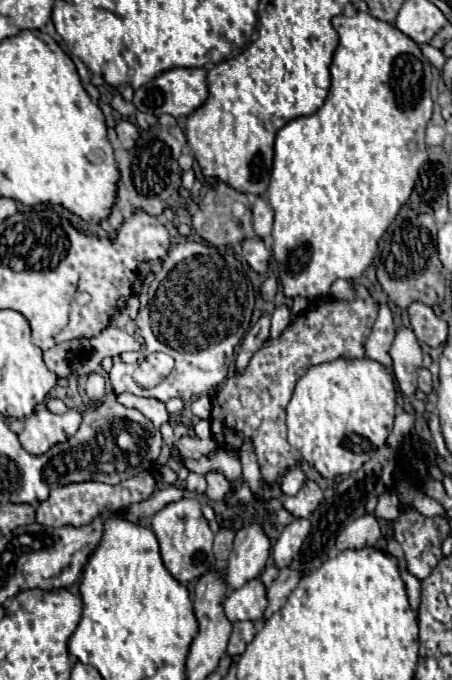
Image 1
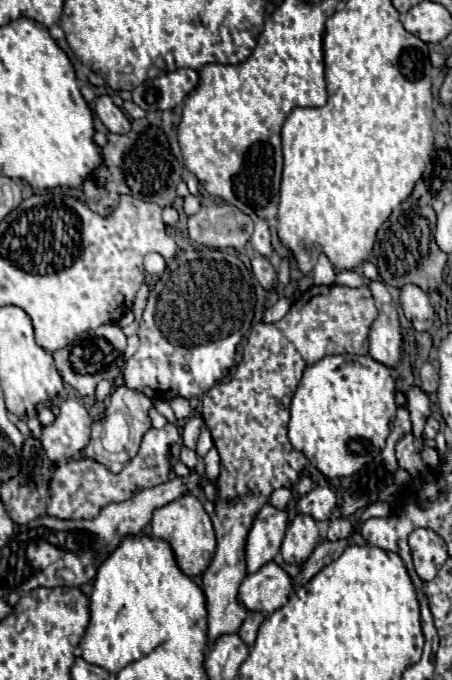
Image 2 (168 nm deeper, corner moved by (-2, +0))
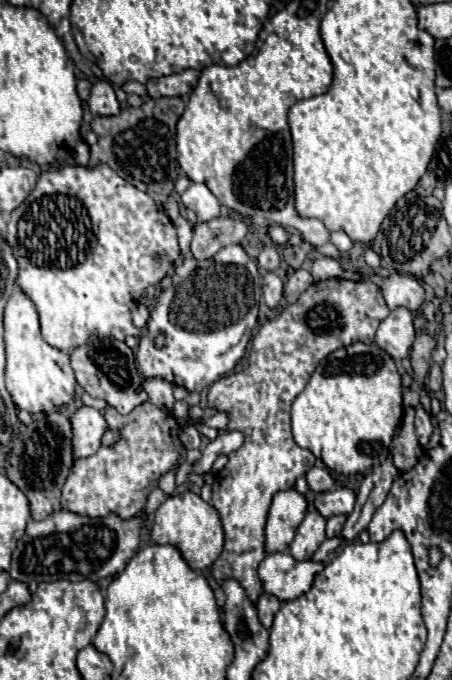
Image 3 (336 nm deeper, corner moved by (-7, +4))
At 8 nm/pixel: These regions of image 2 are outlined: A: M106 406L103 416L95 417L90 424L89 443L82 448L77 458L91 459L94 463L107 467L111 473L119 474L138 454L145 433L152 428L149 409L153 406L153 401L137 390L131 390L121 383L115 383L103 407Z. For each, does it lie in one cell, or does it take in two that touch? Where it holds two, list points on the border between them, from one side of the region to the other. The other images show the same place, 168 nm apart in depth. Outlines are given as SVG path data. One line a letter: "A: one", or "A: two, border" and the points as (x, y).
A: one

